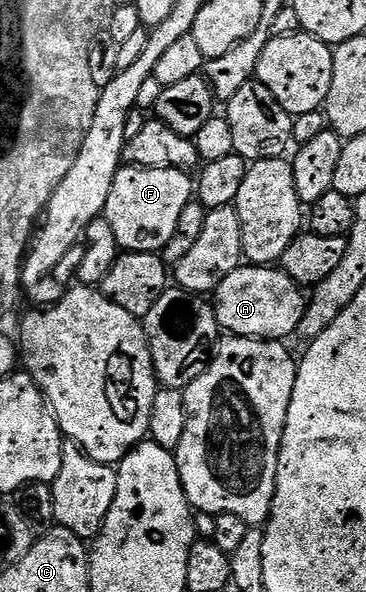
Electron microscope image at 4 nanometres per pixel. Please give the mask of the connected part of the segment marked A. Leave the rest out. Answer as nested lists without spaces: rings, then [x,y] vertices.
[[[243,266],[232,270],[212,293],[218,327],[232,336],[285,341],[285,336],[297,333],[300,318],[306,313],[308,300],[302,292],[300,285],[278,266]]]

